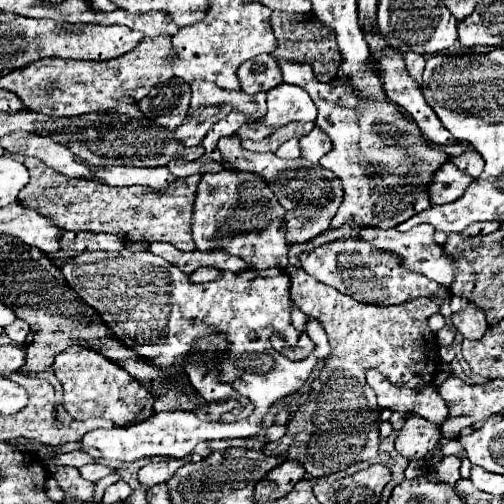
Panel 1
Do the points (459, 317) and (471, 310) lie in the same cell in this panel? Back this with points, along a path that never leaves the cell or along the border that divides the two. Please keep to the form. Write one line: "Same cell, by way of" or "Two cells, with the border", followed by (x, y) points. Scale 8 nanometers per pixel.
Same cell, by way of (465, 315)

